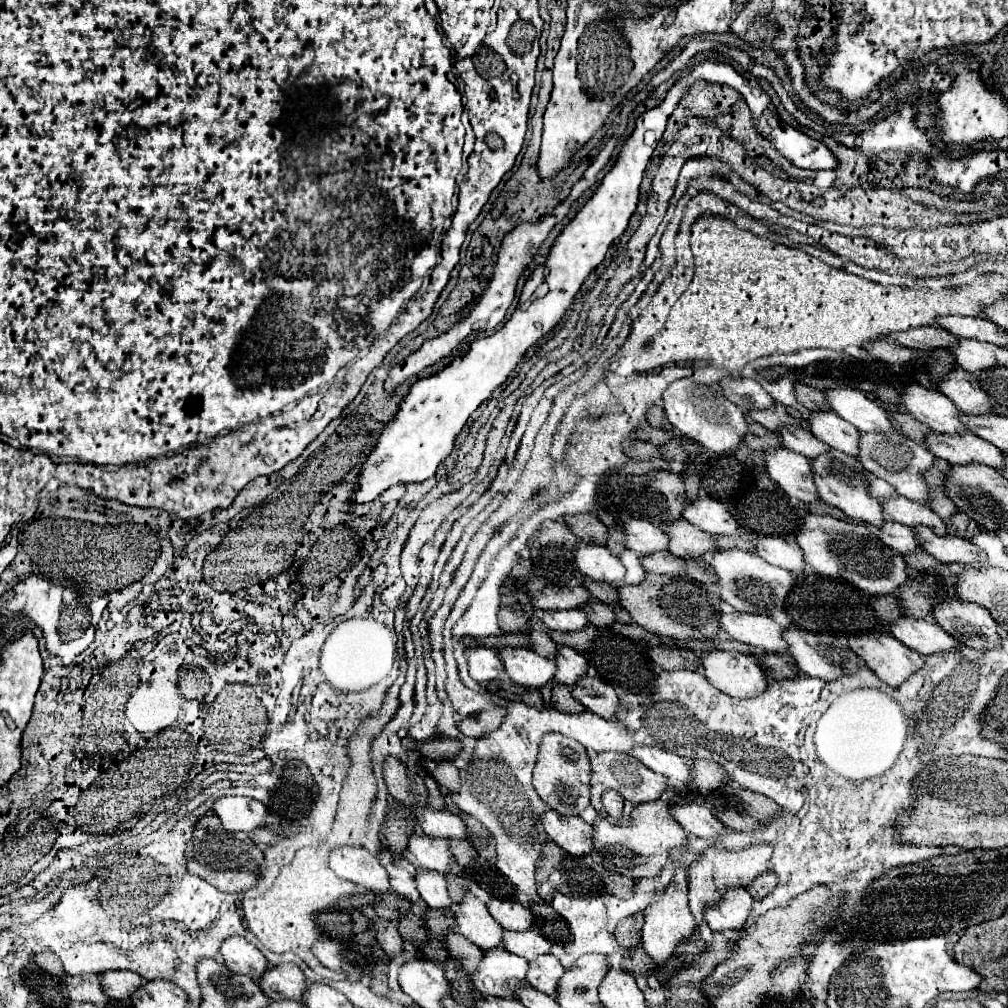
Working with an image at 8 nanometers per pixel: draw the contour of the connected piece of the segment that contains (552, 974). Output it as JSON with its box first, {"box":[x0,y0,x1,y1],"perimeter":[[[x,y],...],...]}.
{"box":[527,955,565,997],"perimeter":[[[545,955],[543,959],[539,959],[539,963],[529,963],[527,981],[537,991],[555,997],[557,985],[559,985],[559,979],[563,977],[563,973],[565,973],[565,969],[559,963],[559,959],[555,959],[553,955]]]}

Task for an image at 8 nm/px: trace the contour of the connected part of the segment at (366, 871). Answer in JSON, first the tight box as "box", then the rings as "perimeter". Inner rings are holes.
{"box":[329,847,389,891],"perimeter":[[[337,847],[329,855],[329,865],[341,879],[349,879],[357,883],[359,887],[371,889],[371,891],[389,891],[389,873],[379,863],[377,857],[373,857],[363,847]]]}

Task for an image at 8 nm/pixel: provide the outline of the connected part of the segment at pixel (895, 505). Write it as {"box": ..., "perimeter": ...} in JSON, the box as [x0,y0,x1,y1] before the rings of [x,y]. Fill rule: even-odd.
{"box":[883,495,947,537],"perimeter":[[[897,495],[897,497],[883,501],[883,507],[885,507],[885,515],[889,521],[897,521],[907,527],[925,525],[937,535],[943,535],[943,537],[947,535],[947,523],[927,505],[921,505],[921,503],[915,503],[911,499]]]}

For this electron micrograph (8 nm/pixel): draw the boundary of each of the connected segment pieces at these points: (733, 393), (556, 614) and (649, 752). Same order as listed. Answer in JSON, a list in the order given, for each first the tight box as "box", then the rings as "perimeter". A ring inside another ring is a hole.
[{"box":[721,379,775,413],"perimeter":[[[723,379],[721,381],[723,393],[729,401],[733,401],[737,407],[741,407],[745,413],[753,411],[753,409],[773,409],[775,407],[775,399],[771,399],[771,395],[767,395],[767,391],[755,381],[755,379]]]},{"box":[543,609,589,633],"perimeter":[[[571,609],[571,611],[545,611],[543,613],[543,623],[549,629],[553,629],[553,631],[575,633],[575,631],[583,631],[587,627],[589,619],[579,609]]]},{"box":[633,747,691,787],"perimeter":[[[637,747],[633,751],[633,757],[637,757],[643,765],[647,765],[651,771],[661,773],[669,779],[669,785],[673,787],[687,787],[691,783],[691,765],[669,751],[663,749],[655,749],[655,747]]]}]

